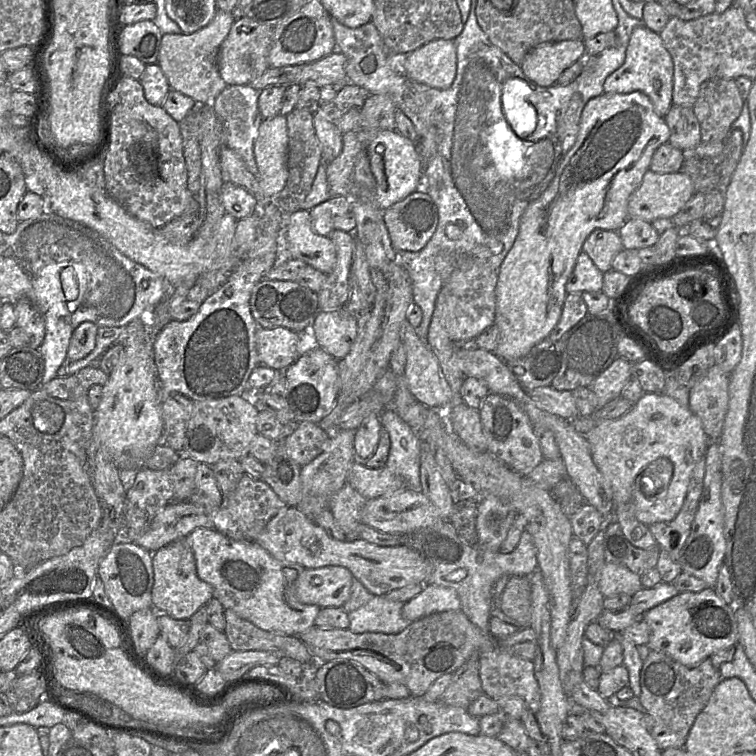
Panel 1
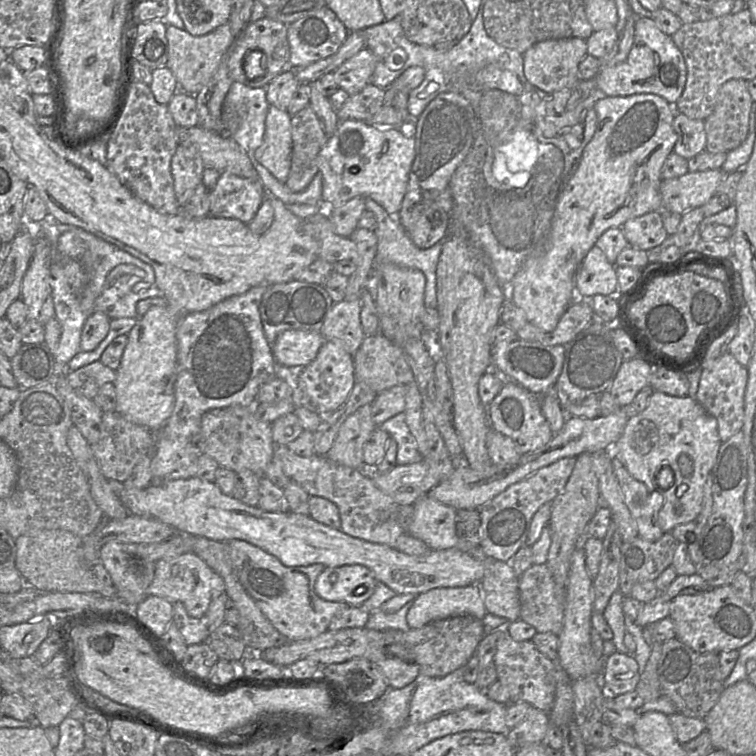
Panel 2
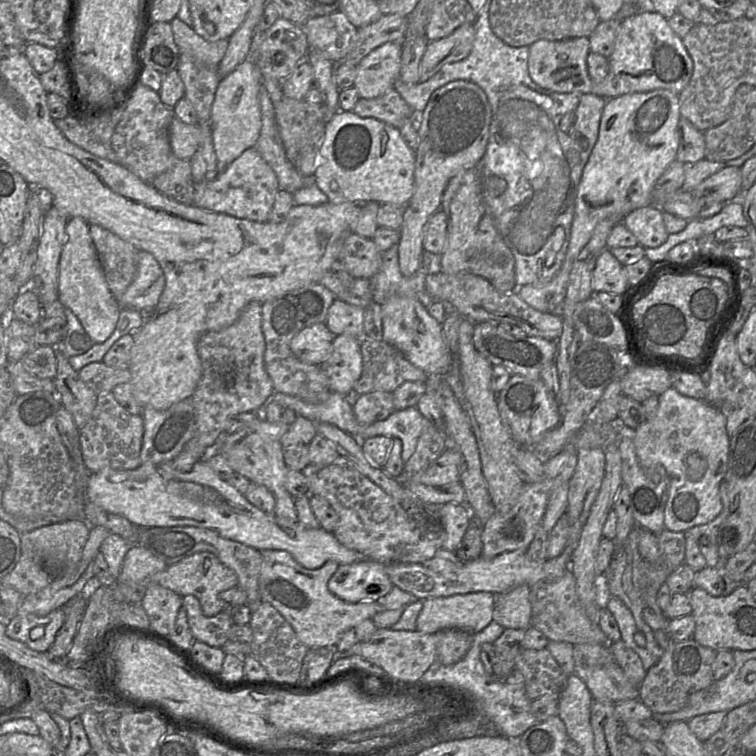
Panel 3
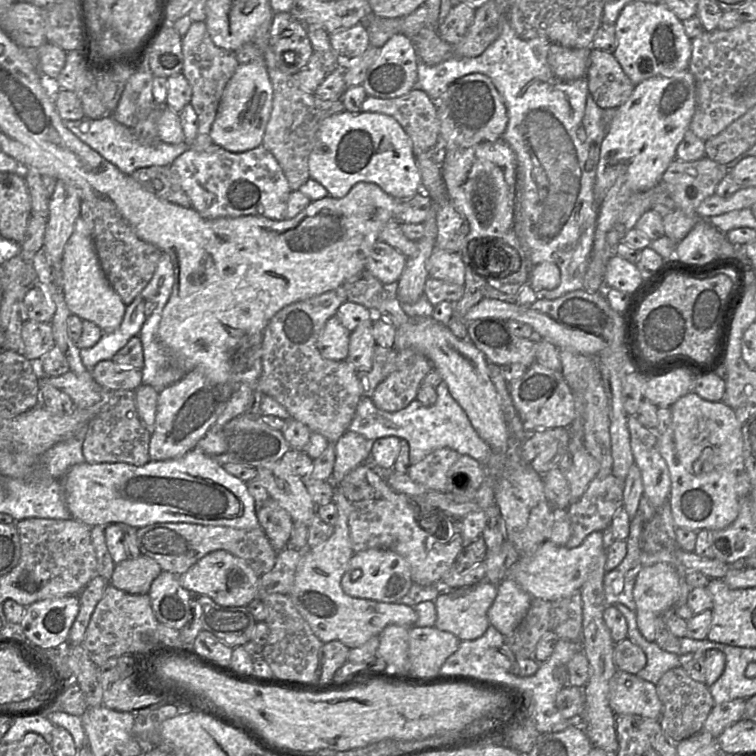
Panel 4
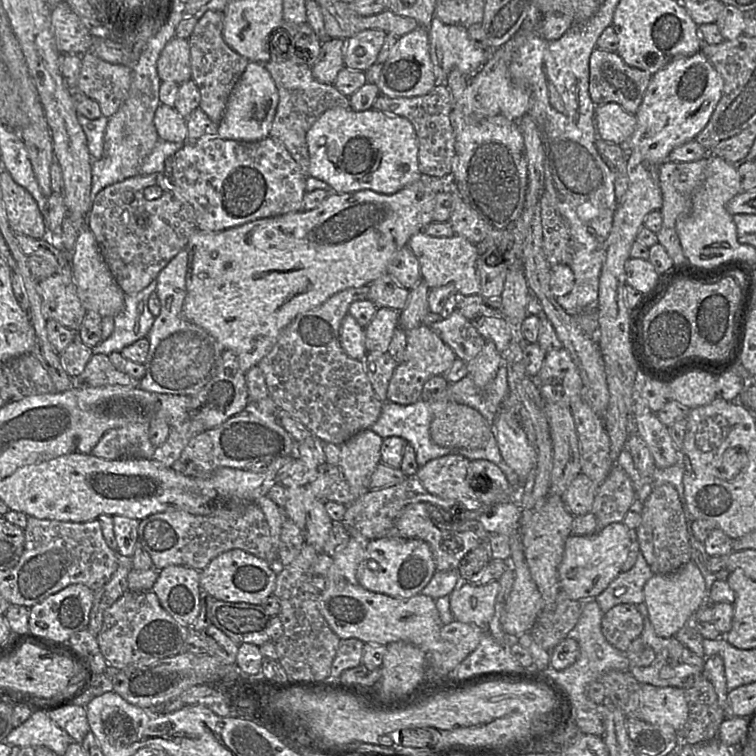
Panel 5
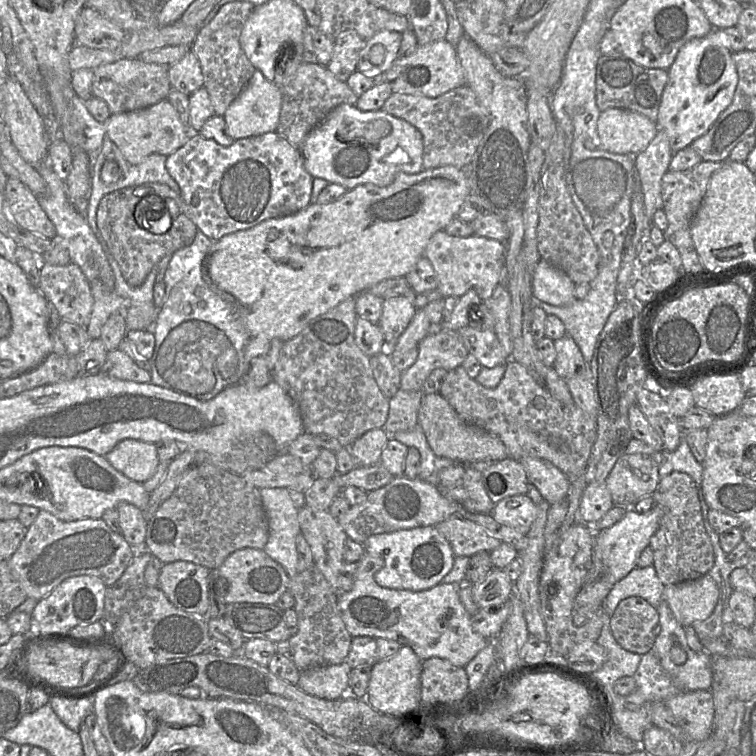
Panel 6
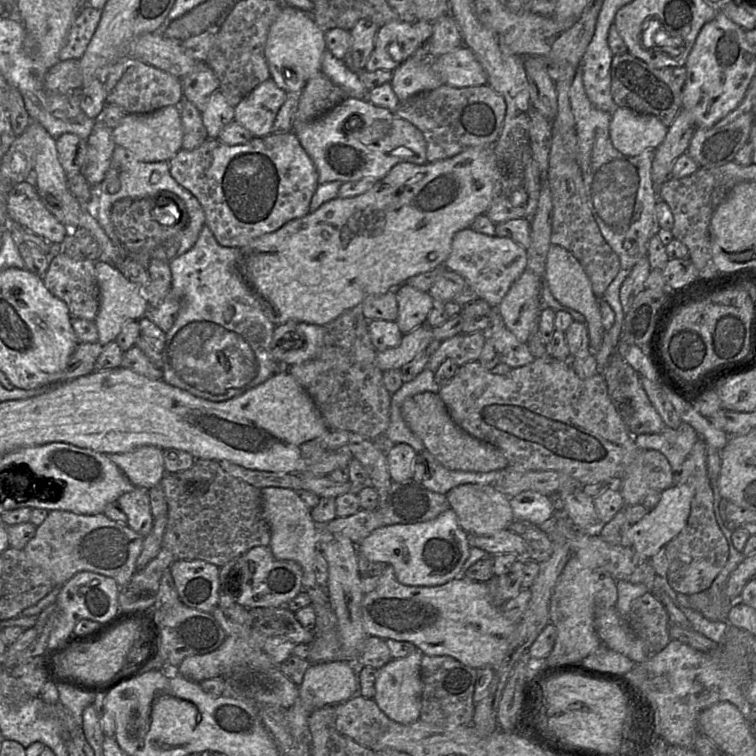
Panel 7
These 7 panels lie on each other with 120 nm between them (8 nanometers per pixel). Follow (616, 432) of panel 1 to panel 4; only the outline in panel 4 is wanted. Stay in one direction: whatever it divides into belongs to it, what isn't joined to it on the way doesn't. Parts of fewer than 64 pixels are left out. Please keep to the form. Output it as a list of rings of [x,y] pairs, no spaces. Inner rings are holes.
[[[694,392],[681,396],[670,406],[671,422],[657,433],[657,448],[665,460],[671,478],[668,505],[676,528],[722,530],[738,517],[740,503],[749,494],[751,482],[745,467],[742,423],[725,403],[708,401]]]

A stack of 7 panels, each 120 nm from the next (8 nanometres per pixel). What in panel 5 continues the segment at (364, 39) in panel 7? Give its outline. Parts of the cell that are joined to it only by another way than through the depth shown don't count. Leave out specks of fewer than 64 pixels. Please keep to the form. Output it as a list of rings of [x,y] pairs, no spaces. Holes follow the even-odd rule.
[[[324,39],[316,62],[311,71],[316,80],[325,84],[333,84],[343,69],[343,50],[346,39]]]

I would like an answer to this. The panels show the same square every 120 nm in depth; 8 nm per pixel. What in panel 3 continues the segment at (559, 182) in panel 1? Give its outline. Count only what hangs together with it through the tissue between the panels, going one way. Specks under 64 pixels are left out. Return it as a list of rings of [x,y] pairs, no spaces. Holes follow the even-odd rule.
[[[667,89],[623,94],[606,100],[598,138],[578,186],[570,239],[563,264],[546,284],[517,287],[517,294],[524,302],[544,313],[560,310],[572,265],[590,240],[597,224],[603,219],[624,217],[633,210],[646,206],[658,206],[663,212],[687,221],[696,217],[699,199],[682,189],[653,201],[653,189],[657,180],[668,165],[676,160],[679,144],[677,125],[680,118],[678,95]]]

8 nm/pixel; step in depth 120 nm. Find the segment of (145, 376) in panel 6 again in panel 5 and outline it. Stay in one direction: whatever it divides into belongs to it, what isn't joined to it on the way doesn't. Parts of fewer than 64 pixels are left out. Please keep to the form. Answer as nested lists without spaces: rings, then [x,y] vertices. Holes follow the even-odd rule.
[[[94,354],[87,363],[84,371],[73,379],[77,386],[100,387],[109,385],[137,386],[139,381],[118,371],[110,362],[107,355]]]

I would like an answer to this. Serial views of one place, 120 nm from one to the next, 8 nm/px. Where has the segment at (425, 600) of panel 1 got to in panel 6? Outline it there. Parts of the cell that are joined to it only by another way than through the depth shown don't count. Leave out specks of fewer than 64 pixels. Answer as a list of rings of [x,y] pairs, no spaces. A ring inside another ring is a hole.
[[[494,569],[485,580],[472,584],[473,601],[487,612],[499,609],[513,593],[514,583],[503,569]]]

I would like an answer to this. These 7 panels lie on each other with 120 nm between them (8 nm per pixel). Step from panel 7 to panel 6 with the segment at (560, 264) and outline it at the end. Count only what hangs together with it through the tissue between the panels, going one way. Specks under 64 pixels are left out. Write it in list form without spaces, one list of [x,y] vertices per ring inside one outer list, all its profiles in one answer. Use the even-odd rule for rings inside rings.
[[[540,259],[533,274],[532,294],[535,298],[555,305],[568,306],[576,298],[575,283],[561,269]]]

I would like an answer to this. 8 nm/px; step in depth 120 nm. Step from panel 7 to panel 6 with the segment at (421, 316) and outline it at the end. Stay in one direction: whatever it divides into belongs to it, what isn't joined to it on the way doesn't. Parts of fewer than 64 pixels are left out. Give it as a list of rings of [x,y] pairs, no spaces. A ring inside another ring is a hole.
[[[406,295],[384,299],[381,317],[377,323],[387,347],[392,346],[405,331],[417,308]]]

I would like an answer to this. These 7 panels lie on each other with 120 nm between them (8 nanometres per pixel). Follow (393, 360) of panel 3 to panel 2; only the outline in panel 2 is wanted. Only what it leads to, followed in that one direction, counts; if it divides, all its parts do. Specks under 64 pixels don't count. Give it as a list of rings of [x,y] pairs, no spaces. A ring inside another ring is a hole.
[[[381,333],[365,336],[353,358],[356,380],[367,384],[376,394],[415,380],[401,347]]]

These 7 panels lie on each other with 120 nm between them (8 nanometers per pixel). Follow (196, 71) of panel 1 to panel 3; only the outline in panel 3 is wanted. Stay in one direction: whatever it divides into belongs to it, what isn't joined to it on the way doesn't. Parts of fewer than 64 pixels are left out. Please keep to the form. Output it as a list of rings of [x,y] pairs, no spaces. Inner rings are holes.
[[[175,17],[170,22],[175,44],[180,55],[201,66],[217,66],[223,58],[229,38],[209,42],[200,37],[191,26]]]

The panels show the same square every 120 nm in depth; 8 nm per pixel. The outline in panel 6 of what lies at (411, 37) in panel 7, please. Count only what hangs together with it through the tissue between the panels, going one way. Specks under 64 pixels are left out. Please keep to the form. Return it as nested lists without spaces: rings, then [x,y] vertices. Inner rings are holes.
[[[381,30],[367,39],[359,53],[357,71],[370,75],[390,70],[400,49],[401,38],[400,32]]]

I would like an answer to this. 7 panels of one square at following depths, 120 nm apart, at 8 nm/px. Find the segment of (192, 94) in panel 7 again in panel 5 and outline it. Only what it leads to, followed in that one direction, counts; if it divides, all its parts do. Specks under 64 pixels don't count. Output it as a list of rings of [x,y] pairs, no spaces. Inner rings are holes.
[[[174,36],[168,41],[157,60],[157,72],[162,81],[181,84],[191,80],[188,39]]]

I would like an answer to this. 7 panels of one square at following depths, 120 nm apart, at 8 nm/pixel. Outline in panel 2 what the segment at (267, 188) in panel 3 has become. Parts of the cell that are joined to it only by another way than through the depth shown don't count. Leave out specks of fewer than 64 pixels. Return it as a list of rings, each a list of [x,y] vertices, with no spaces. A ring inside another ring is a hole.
[[[222,172],[210,192],[211,215],[250,222],[265,200],[265,188],[259,178],[244,178]]]

